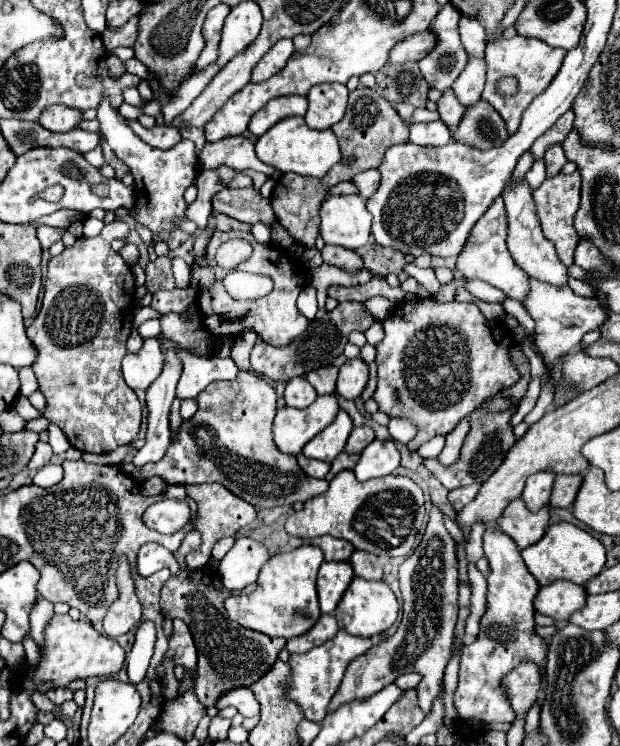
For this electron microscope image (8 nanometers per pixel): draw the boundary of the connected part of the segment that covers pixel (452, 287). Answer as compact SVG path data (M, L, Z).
M457 278L452 284L442 285L439 292L434 294L432 298L439 302L450 302L455 299L458 288L464 287L465 278Z

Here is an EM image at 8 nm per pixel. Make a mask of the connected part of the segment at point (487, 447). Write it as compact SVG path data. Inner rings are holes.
M505 412L505 416L493 416L493 420L489 420L489 424L481 424L481 428L473 428L473 436L467 436L465 442L463 442L461 458L459 458L457 464L445 468L445 466L439 464L437 458L425 458L423 466L449 490L485 482L497 470L497 466L501 464L505 452L515 444L513 428L509 426L511 416L513 416L513 412Z

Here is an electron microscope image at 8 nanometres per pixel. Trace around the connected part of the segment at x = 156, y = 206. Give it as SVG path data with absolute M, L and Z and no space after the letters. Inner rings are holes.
M103 100L101 106L97 108L97 120L101 134L107 138L111 150L121 162L129 166L135 178L135 188L133 188L137 198L137 204L133 208L135 222L147 226L155 234L171 232L175 228L173 218L185 218L187 204L183 200L183 194L199 172L195 144L191 140L181 140L169 150L141 144L139 137L129 130L126 119L119 112L113 112L113 108L109 108L109 100Z

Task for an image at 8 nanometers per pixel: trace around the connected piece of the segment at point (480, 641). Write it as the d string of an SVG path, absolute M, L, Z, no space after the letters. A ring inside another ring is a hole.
M487 528L483 534L483 552L489 560L491 574L487 576L487 614L481 620L479 636L473 644L463 648L461 668L459 668L459 686L455 690L455 708L459 712L459 724L463 730L471 726L467 722L491 724L491 722L513 722L515 712L509 704L509 698L501 686L501 680L523 660L531 660L537 666L545 662L547 644L535 634L535 608L533 600L539 590L537 580L525 568L517 544L505 536L505 532Z

